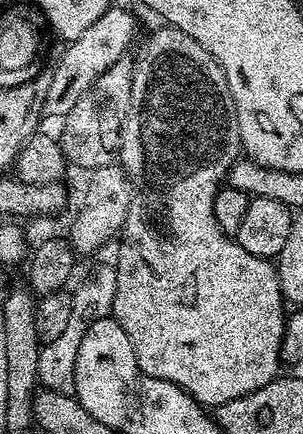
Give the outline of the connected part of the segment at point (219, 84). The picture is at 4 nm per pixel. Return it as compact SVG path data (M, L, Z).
M162 27L147 41L143 54L133 65L131 75L131 98L127 104L127 114L123 120L123 131L119 135L119 147L117 150L118 164L122 165L123 172L127 174L135 190L133 203L127 212L127 218L123 223L121 238L118 242L118 258L114 263L117 277L116 294L113 295L113 307L111 316L129 335L129 343L133 343L133 351L137 355L139 370L146 377L165 379L177 387L181 387L193 400L198 401L204 407L216 407L229 403L230 400L241 399L258 388L264 387L275 379L280 372L281 350L283 347L283 326L285 324L285 298L279 282L279 270L268 258L249 255L245 247L241 247L234 236L223 233L213 215L213 203L219 190L224 188L227 181L227 173L241 157L239 144L239 124L237 123L237 111L235 101L229 91L229 83L213 55L197 43L197 39L189 39L185 31L177 27Z

